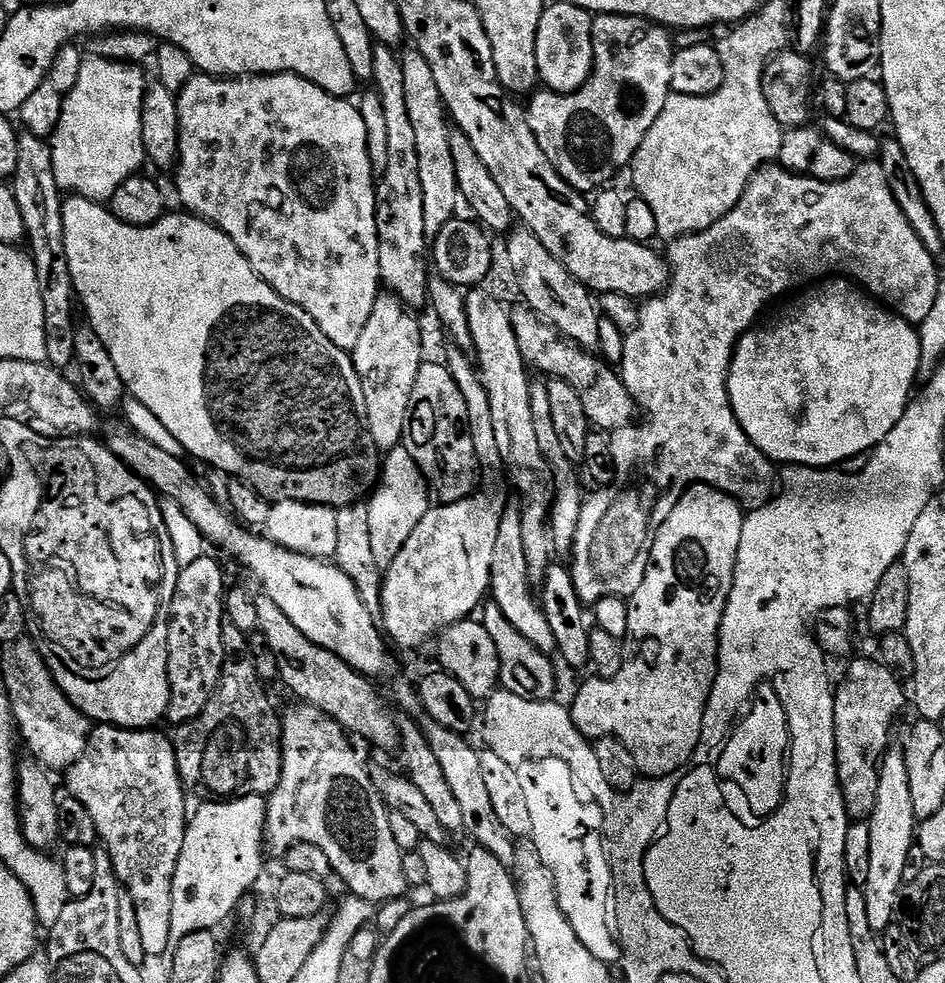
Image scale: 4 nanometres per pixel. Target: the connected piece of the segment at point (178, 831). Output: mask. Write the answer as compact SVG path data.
M101 724L93 727L88 737L86 750L78 758L78 762L74 762L66 769L66 777L68 776L68 790L66 792L69 797L82 802L82 805L86 806L87 810L90 810L90 815L97 824L97 834L112 858L116 876L120 879L121 885L126 889L127 895L131 896L134 903L136 903L136 909L138 910L138 935L142 937L142 946L146 950L146 954L164 956L169 951L168 948L170 946L170 918L173 909L172 883L174 882L175 868L178 866L179 855L182 852L183 838L189 824L190 808L188 810L188 804L184 801L186 785L180 779L175 743L169 737L167 740L162 733L156 731L160 730L117 728L115 724Z

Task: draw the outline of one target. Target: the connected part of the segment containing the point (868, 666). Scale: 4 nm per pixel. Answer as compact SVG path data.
M879 659L855 660L847 665L852 680L841 684L839 681L834 688L836 769L849 821L867 822L872 819L874 806L878 806L880 766L890 747L892 723L903 710L904 700L906 704L906 692L899 688L901 685L893 679L893 672Z

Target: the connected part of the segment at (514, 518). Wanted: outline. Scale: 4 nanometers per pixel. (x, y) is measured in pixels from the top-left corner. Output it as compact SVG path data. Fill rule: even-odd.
M516 502L509 503L504 509L502 526L498 528L498 543L494 546L494 566L492 567L491 599L506 614L506 622L522 634L538 650L549 654L557 651L556 640L550 622L544 613L543 603L537 597L532 597L534 581L526 564L526 546L522 542L522 518L520 517L521 505Z

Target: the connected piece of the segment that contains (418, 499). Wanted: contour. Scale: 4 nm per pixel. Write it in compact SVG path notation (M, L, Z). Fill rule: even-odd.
M406 446L387 449L382 460L382 475L371 496L371 547L378 566L386 570L398 558L398 552L406 546L410 534L418 530L418 524L426 518L428 512L432 511L434 496L427 478L422 474L418 462L414 462Z

